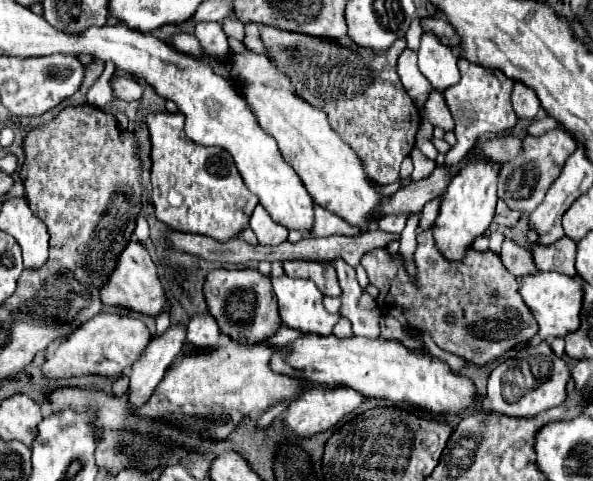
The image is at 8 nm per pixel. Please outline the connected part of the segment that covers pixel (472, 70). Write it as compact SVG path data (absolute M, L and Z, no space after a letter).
M458 57L458 69L460 69L462 79L458 81L458 85L452 85L444 93L448 109L456 121L454 133L458 139L458 143L446 153L446 165L460 163L484 133L496 133L502 129L510 129L518 121L512 109L512 103L510 103L510 91L514 85L510 77L506 77L500 69L486 69L482 65L470 63L464 57Z

